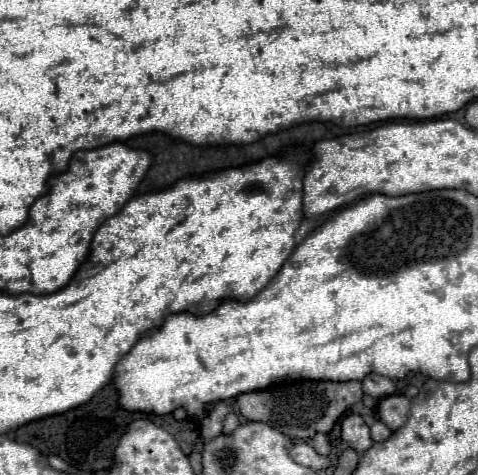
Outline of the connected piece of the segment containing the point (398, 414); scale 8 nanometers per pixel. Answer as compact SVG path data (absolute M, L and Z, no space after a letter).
M387 395L385 399L379 401L377 413L379 413L379 419L391 431L395 431L409 417L409 407L411 407L411 401L405 395Z

